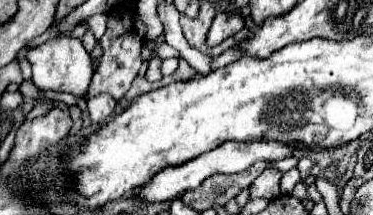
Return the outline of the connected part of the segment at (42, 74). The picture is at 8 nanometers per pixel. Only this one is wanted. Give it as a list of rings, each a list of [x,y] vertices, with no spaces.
[[[54,37],[28,51],[28,61],[32,65],[32,81],[40,91],[62,91],[72,93],[74,97],[84,97],[92,81],[92,59],[90,53],[82,47],[80,39]]]

